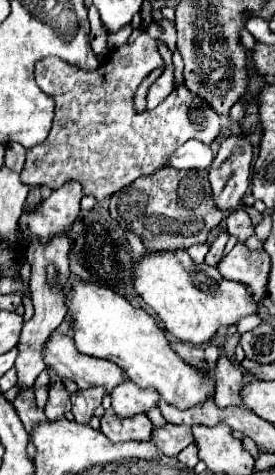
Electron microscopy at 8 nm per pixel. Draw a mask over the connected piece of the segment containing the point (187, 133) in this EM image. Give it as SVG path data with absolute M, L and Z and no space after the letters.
M141 31L133 41L111 49L109 55L95 71L77 69L57 57L45 57L35 65L35 79L43 93L53 97L55 101L55 119L49 137L31 149L27 149L25 167L21 171L21 181L31 187L49 187L59 189L67 181L79 181L83 185L83 195L93 195L97 201L117 193L119 189L127 187L139 177L147 177L161 169L171 153L179 149L189 139L199 139L201 143L209 145L221 129L221 117L203 101L199 95L191 93L185 83L177 85L175 91L159 103L153 111L143 111L141 115L135 113L131 99L141 81L148 73L164 67L165 61L157 51L157 41L151 39L145 31Z

